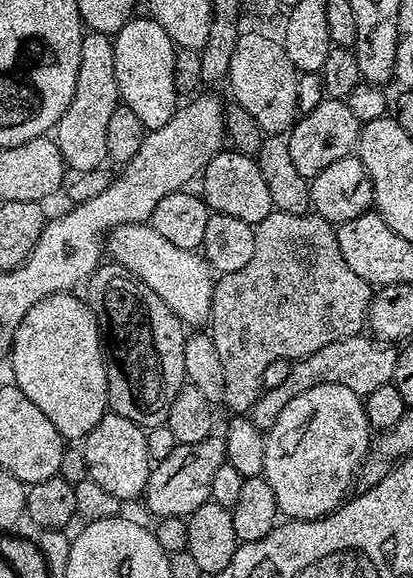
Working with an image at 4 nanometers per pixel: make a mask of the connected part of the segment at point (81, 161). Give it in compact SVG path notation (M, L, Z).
M84 33L81 64L77 68L77 88L73 92L73 100L69 100L69 108L65 108L53 131L53 141L57 144L64 167L68 171L89 173L91 170L100 169L108 161L105 148L107 125L113 112L121 105L117 88L117 68L113 68L114 51L115 43L108 35Z

